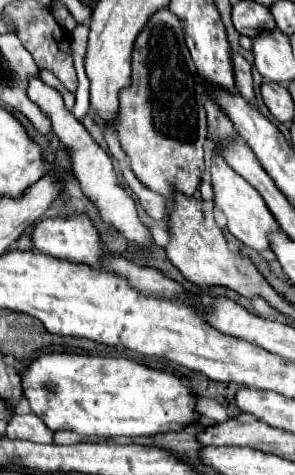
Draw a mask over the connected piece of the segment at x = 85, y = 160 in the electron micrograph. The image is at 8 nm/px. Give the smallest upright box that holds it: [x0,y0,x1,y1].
[27,77,155,249]

